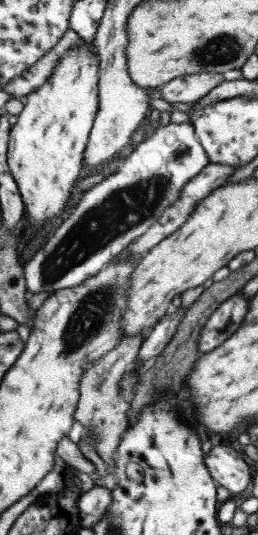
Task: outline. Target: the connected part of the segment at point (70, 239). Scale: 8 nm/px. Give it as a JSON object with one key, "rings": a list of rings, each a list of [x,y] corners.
{"rings":[[[190,122],[159,125],[154,133],[134,147],[132,152],[117,165],[116,172],[81,194],[76,207],[63,217],[62,224],[52,231],[52,236],[45,239],[38,252],[24,263],[22,276],[26,291],[31,294],[38,292],[51,294],[62,288],[74,288],[86,282],[86,278],[98,274],[98,271],[113,260],[128,243],[143,235],[160,214],[179,197],[188,179],[197,176],[208,164],[208,158],[198,143]]]}

